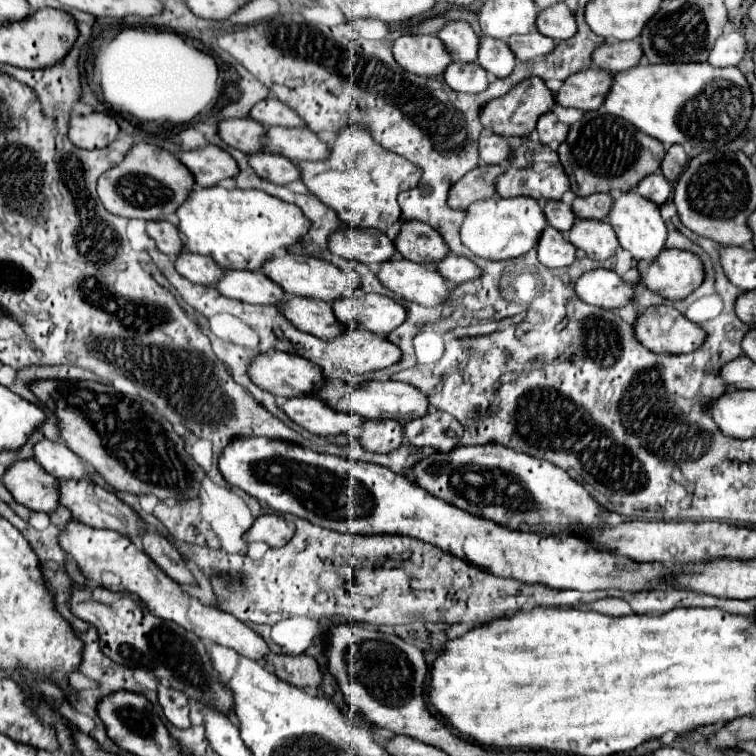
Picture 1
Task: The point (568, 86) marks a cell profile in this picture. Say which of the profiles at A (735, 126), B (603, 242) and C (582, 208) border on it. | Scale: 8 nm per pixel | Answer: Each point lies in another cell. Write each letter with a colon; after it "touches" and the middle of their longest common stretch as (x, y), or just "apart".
A: touches (608, 90)
B: apart
C: apart

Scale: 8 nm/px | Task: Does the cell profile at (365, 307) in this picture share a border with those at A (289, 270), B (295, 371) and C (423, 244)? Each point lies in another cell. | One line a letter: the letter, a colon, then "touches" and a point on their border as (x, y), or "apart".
A: touches (344, 296)
B: apart
C: apart

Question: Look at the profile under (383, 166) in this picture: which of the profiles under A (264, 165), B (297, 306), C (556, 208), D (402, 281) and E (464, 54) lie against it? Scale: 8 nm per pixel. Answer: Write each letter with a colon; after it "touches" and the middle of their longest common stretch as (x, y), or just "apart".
A: touches (298, 170)
B: apart
C: apart
D: apart
E: apart

